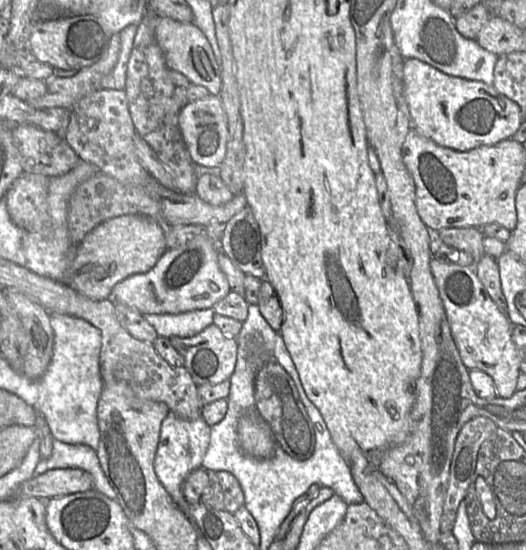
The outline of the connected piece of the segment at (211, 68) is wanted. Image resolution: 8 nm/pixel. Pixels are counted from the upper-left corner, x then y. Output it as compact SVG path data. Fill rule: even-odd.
M160 17L155 36L164 53L168 69L183 74L191 83L205 87L212 95L220 94L221 69L215 60L209 41L194 23L183 23L168 17Z

